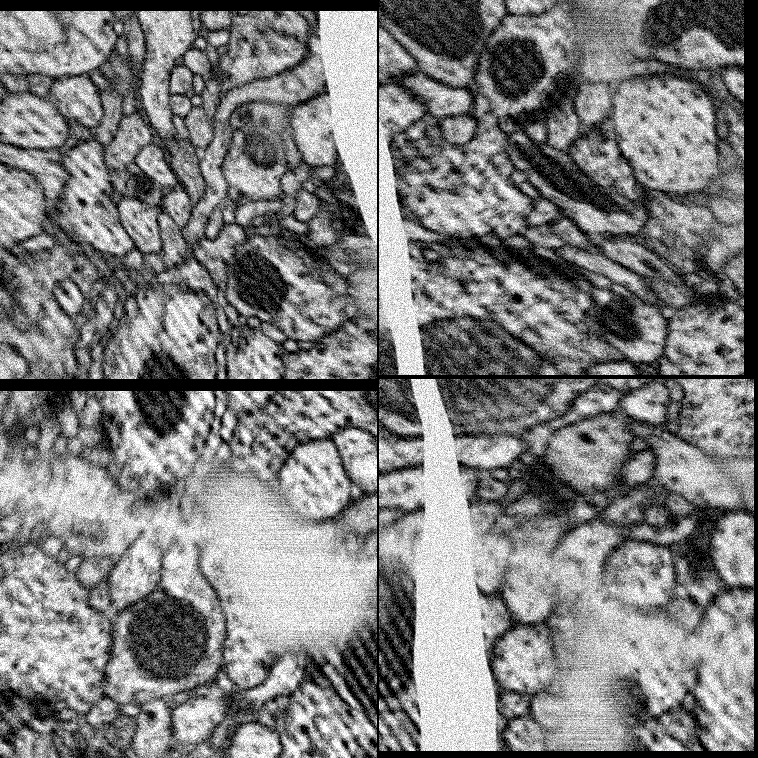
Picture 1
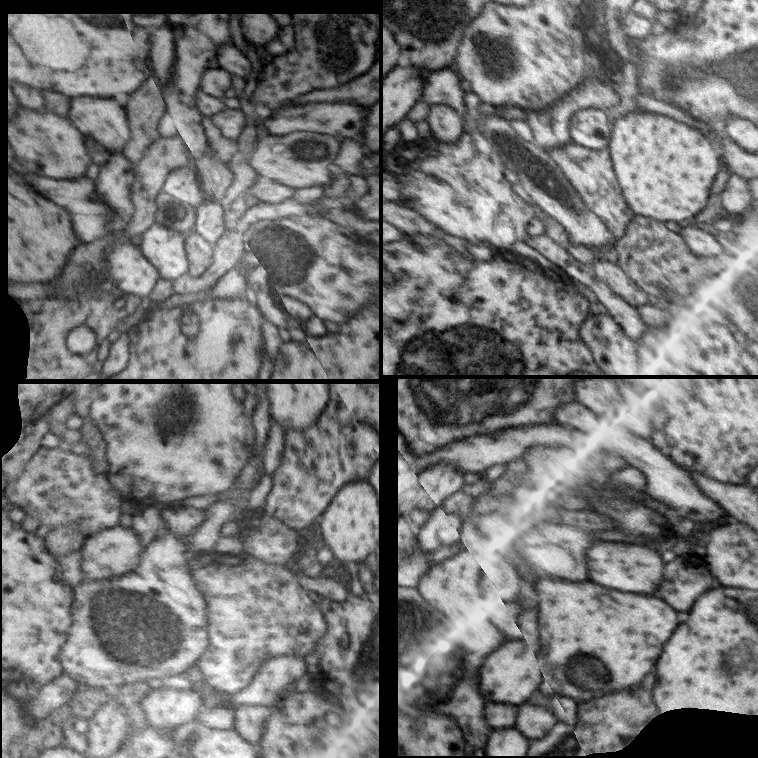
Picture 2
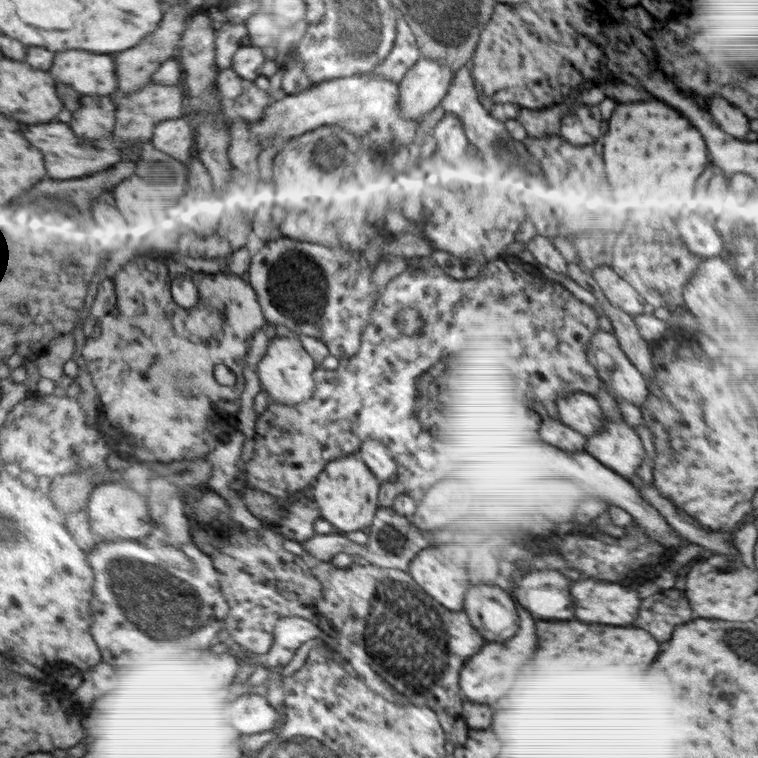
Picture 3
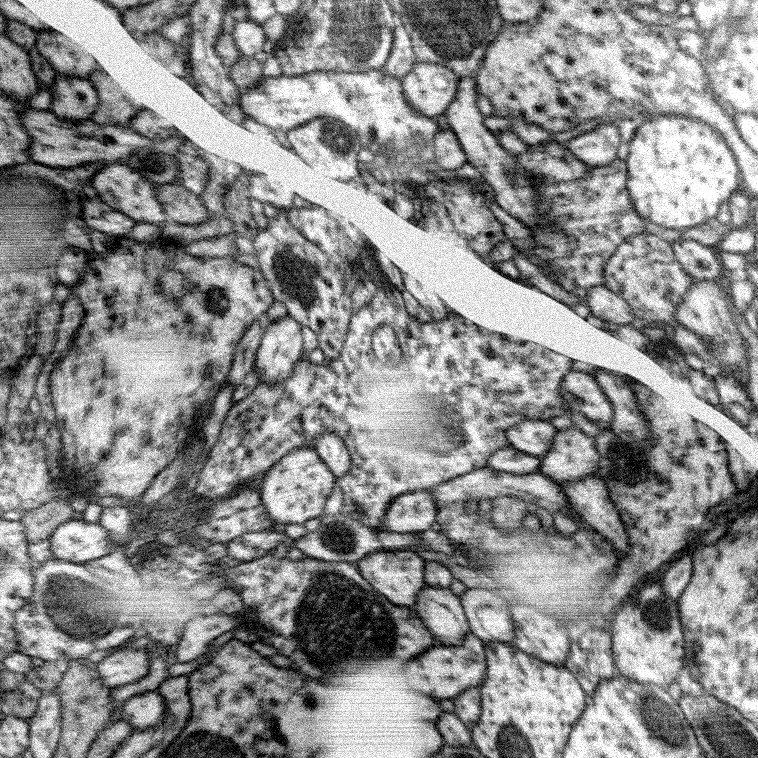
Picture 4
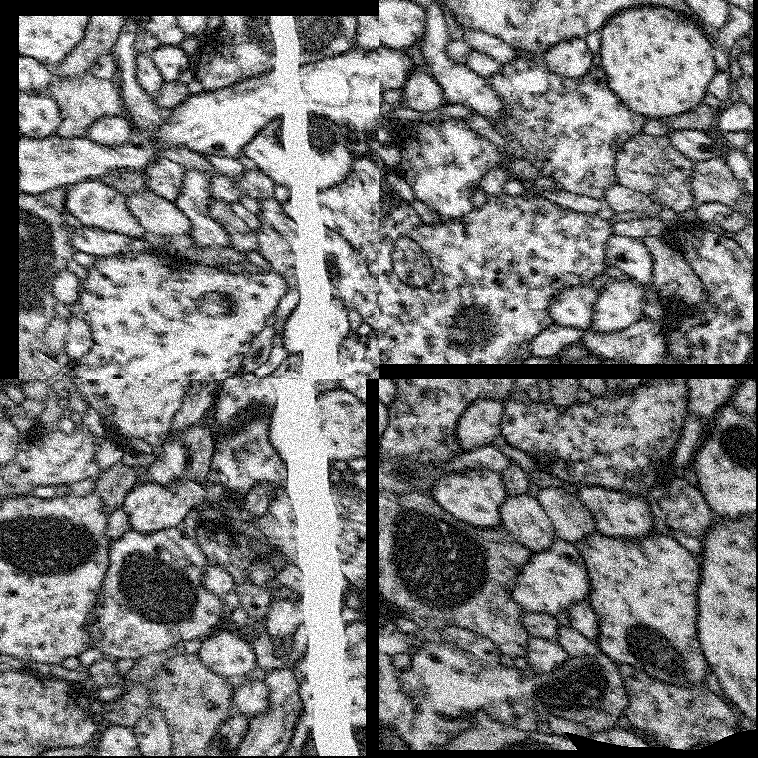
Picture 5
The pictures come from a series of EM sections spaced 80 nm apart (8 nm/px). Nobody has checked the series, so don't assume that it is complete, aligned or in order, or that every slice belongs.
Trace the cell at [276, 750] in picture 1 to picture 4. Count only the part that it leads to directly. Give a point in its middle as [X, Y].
[146, 710]

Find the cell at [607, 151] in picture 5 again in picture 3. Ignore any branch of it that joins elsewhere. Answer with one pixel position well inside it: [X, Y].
[578, 178]

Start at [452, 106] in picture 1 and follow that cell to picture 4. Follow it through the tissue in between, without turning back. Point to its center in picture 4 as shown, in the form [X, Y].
[515, 190]

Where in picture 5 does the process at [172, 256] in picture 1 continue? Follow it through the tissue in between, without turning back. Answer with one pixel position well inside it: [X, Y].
[162, 216]

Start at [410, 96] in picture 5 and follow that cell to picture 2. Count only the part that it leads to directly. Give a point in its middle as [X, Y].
[447, 124]

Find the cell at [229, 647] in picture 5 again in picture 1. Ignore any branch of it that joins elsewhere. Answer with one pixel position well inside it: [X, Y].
[197, 718]

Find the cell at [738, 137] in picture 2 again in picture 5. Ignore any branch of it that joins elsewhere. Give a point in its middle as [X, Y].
[709, 8]

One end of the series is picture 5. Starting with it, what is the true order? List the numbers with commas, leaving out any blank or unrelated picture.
5, 4, 3, 2, 1

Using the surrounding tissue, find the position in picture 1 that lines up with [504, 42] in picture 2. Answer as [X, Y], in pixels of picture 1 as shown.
[523, 51]

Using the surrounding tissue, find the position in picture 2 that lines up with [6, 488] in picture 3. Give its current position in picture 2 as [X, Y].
[9, 528]

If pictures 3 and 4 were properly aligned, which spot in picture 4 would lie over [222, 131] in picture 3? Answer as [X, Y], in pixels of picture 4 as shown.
[228, 98]

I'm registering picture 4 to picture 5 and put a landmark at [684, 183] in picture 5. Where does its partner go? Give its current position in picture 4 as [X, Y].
[668, 300]

